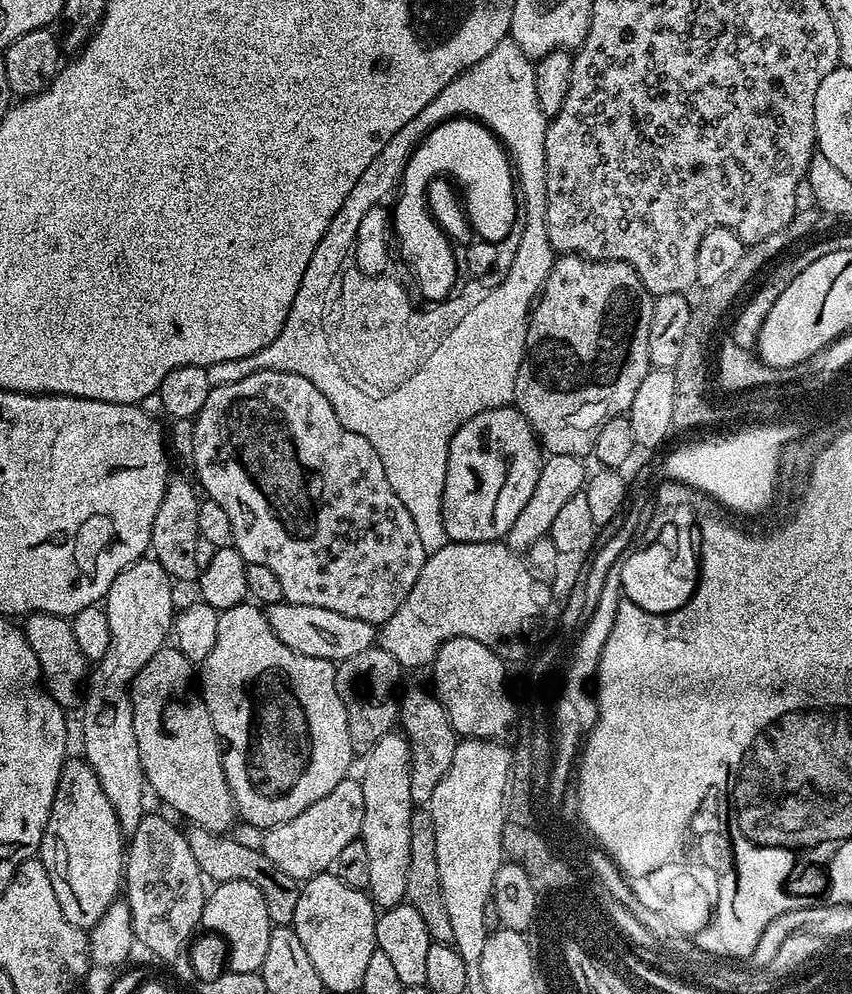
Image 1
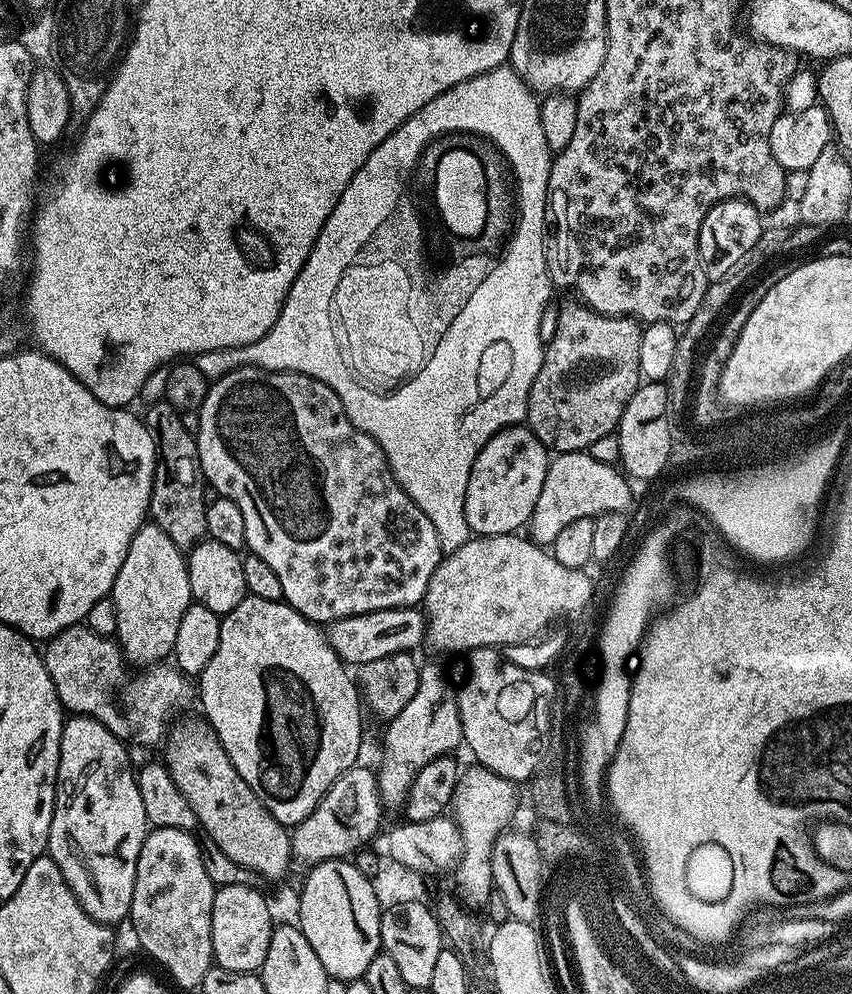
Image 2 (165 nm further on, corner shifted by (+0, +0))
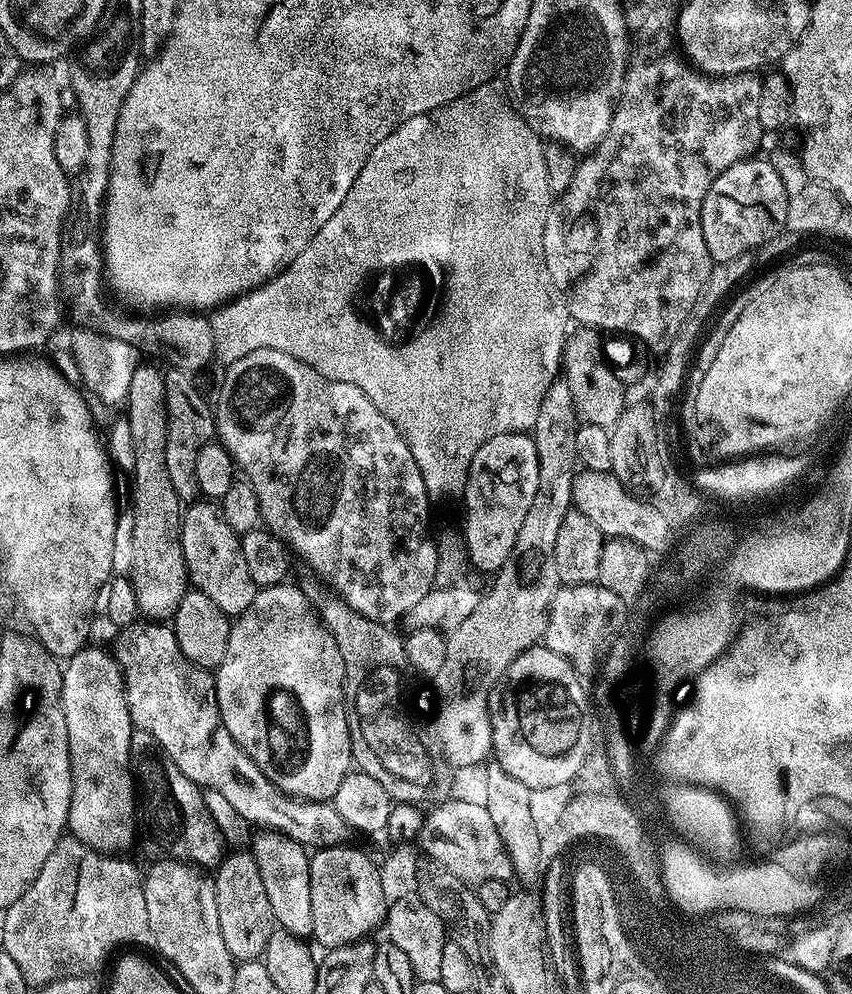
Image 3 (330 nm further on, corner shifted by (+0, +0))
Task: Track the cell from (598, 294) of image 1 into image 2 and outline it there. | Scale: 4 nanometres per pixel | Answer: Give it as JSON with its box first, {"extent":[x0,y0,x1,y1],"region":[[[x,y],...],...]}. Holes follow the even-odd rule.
{"extent":[527,302,642,453],"region":[[[575,302],[569,308],[564,308],[560,312],[560,317],[556,320],[556,329],[552,332],[552,340],[547,341],[544,349],[544,361],[538,370],[538,378],[534,378],[530,398],[528,399],[528,418],[527,427],[531,428],[534,435],[544,443],[545,448],[553,453],[562,452],[582,452],[587,450],[591,444],[598,442],[598,438],[613,435],[619,429],[620,419],[626,410],[626,402],[635,394],[636,389],[642,383],[640,367],[638,366],[638,346],[640,345],[641,325],[631,318],[613,318],[611,316],[602,316],[599,312],[593,312],[591,308],[583,303]]]}

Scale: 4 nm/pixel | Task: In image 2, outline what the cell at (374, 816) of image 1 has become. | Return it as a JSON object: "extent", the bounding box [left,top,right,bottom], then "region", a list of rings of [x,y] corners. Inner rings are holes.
{"extent":[378,666,464,806],"region":[[[427,666],[421,667],[420,689],[414,694],[414,698],[410,698],[410,702],[406,702],[406,706],[393,720],[387,721],[386,728],[388,728],[388,733],[384,736],[384,761],[381,762],[380,768],[378,767],[380,798],[385,805],[399,804],[400,806],[407,801],[411,784],[424,766],[440,757],[455,753],[455,748],[461,747],[464,731],[460,725],[456,692],[448,689],[447,682],[434,669]]]}

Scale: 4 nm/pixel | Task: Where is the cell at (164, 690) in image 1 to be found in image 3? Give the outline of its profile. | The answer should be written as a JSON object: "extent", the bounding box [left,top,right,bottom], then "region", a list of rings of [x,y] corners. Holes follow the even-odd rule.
{"extent":[250,830,314,938],"region":[[[260,830],[250,851],[260,868],[262,887],[270,898],[272,919],[283,931],[301,938],[311,937],[314,914],[310,914],[310,856],[303,844],[294,842],[282,832]]]}

